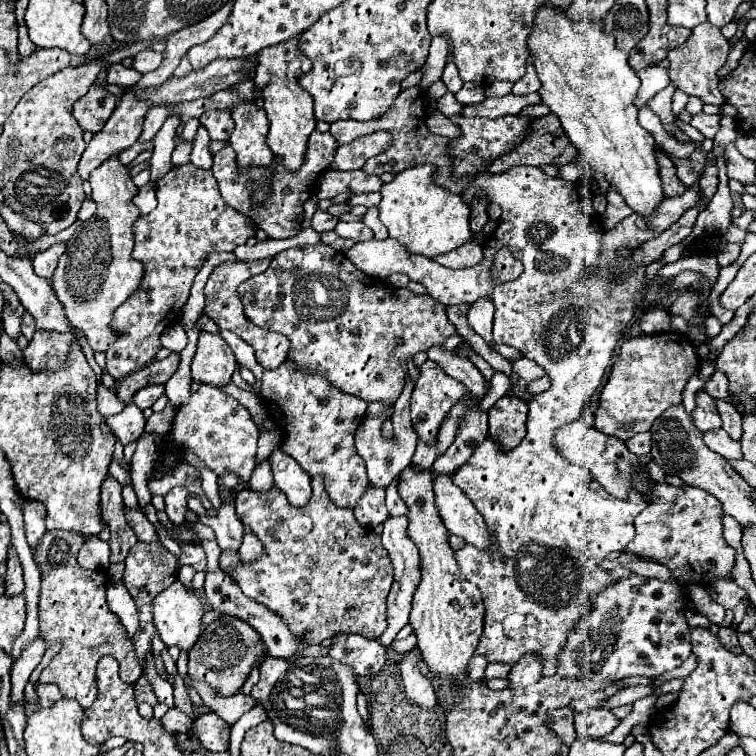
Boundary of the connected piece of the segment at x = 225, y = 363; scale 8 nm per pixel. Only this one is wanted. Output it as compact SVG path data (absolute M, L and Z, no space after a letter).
M201 332L197 352L191 362L191 374L195 382L223 388L231 382L237 368L237 358L229 344L219 334Z

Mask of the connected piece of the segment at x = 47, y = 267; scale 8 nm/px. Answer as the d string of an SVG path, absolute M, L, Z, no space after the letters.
M59 242L59 244L53 244L51 248L47 248L47 250L43 250L43 252L37 252L37 254L31 258L31 262L33 262L33 266L35 266L35 272L41 274L41 276L45 276L45 278L51 278L55 266L57 266L57 258L61 256L63 250L65 250L65 244Z

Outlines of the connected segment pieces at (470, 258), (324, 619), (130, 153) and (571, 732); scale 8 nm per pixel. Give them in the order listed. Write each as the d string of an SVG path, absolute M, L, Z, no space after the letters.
M471 240L455 248L453 252L435 258L435 262L447 268L471 268L473 264L479 264L481 260L483 260L483 248Z
M313 478L313 498L305 508L293 508L279 488L271 492L241 490L235 498L237 514L255 536L263 542L265 554L253 564L240 563L239 552L221 554L221 570L233 572L237 586L247 598L253 598L267 606L271 612L287 620L295 636L301 636L309 644L321 644L335 634L361 634L365 638L379 638L387 628L387 594L395 582L393 564L387 550L381 546L381 538L375 532L361 528L353 516L353 510L337 508L325 492L323 478Z
M137 142L135 146L131 146L131 148L127 148L123 154L119 154L119 160L127 166L127 164L131 164L141 152L145 152L145 150L153 150L153 142Z
M569 706L553 710L547 716L547 724L567 746L571 746L575 742L577 732L575 732L575 726L573 726L573 710Z

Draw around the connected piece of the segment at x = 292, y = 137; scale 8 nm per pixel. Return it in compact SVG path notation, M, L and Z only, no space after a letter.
M297 38L263 48L257 52L259 64L255 70L255 84L263 90L265 112L269 118L269 134L267 144L281 164L289 172L297 172L305 162L307 142L311 132L315 130L317 118L313 114L313 98L297 84L297 74L303 74L311 68L311 60L297 48Z

